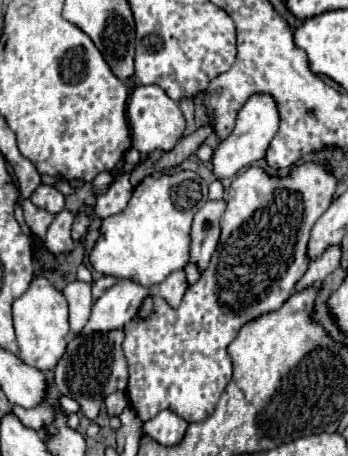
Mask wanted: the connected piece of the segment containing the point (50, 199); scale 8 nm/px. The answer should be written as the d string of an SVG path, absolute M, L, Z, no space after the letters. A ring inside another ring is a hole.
M41 184L37 190L33 192L33 204L39 206L39 208L45 208L47 212L61 212L63 206L65 206L65 196L55 188L55 186L45 186ZM37 192L37 194L35 194Z

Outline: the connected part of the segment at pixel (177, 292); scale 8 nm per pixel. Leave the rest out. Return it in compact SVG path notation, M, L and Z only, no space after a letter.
M177 270L177 272L169 274L159 284L159 296L163 300L167 300L171 308L177 308L181 304L185 290L187 290L187 280L185 280L185 272L183 270Z

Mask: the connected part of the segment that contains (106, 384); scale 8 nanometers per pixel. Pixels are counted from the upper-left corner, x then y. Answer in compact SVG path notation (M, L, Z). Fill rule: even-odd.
M111 330L111 332L93 332L87 336L75 336L67 344L67 352L61 356L53 370L53 380L63 396L71 396L81 404L81 410L89 420L97 418L97 412L103 404L103 400L115 392L125 390L129 382L129 370L127 360L123 354L123 330Z

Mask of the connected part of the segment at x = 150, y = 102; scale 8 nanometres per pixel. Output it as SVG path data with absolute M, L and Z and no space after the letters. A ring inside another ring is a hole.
M137 86L127 102L127 120L131 126L133 148L143 156L153 150L171 150L175 142L181 138L185 130L185 118L175 100L167 96L167 92L159 86Z

